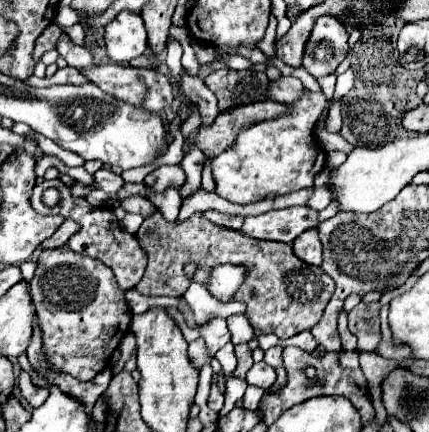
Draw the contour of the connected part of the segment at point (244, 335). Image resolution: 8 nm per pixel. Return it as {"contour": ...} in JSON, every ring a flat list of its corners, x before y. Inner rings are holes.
{"contour":[[233,315,227,319,227,325,229,325,229,331,231,331,231,341,233,345,237,343,247,343,251,339,255,339,255,331,251,327,251,323,247,321,245,315]]}

